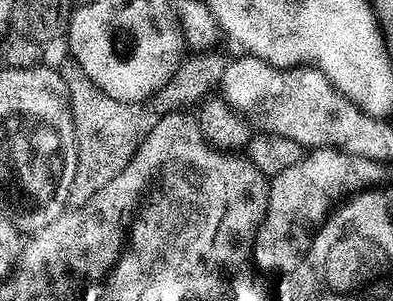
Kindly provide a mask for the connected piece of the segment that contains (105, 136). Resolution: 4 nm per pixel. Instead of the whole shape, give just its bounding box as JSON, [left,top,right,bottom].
[60,64,199,207]

